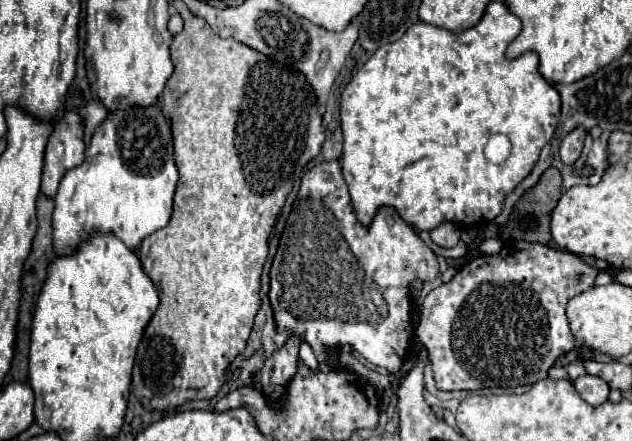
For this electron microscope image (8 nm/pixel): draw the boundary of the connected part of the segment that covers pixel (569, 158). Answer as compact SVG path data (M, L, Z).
M575 129L569 135L565 135L565 139L561 141L561 151L559 151L561 161L565 165L573 165L579 159L581 149L583 149L583 139L585 139L583 129Z

